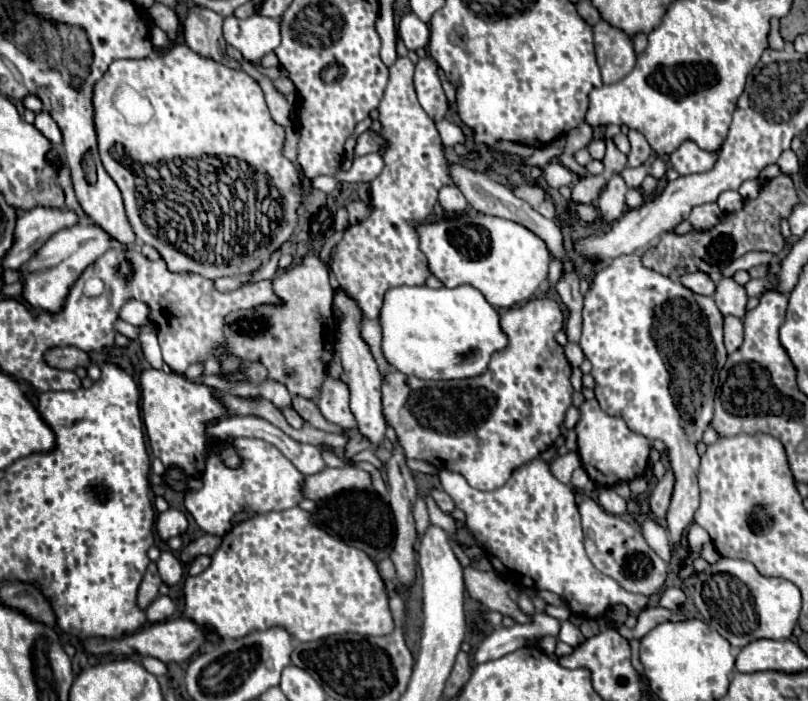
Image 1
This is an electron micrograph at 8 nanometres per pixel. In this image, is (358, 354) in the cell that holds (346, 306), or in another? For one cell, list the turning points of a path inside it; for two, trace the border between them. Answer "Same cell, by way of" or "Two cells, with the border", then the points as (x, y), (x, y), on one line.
Same cell, by way of (352, 330)

